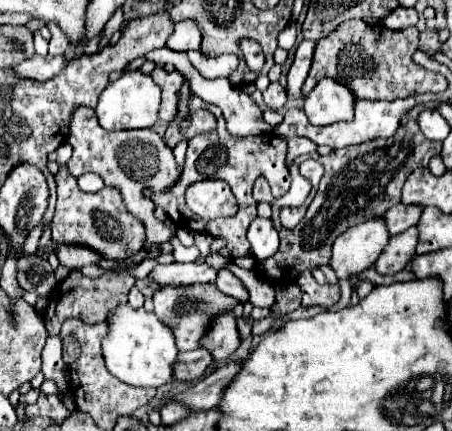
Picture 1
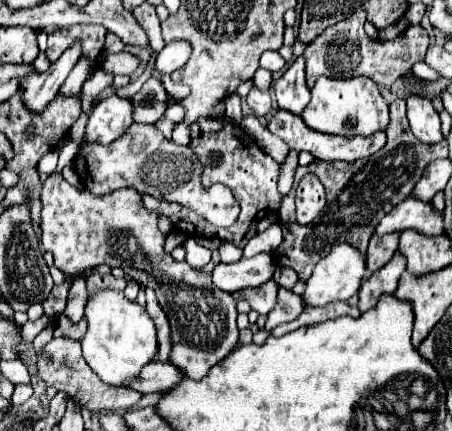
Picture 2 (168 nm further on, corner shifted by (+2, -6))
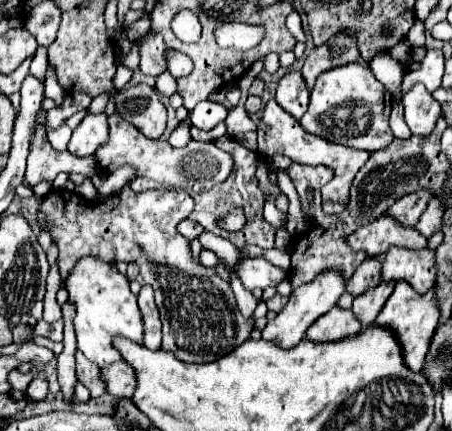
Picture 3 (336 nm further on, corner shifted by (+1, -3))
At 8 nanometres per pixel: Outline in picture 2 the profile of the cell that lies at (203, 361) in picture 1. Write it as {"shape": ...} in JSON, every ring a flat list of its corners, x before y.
{"shape":[[152,361,132,383,128,383,128,389,140,391,140,393,160,393,172,389,180,379,182,371,174,367,172,363,162,363,162,361]]}

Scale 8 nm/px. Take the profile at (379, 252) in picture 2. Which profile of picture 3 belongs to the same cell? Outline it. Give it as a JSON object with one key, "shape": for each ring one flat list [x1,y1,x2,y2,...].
{"shape":[[369,256,367,260,363,260,361,266,355,270,355,274,349,278,347,292,351,292,353,296,359,296,367,288,377,286,381,282,381,266,383,262,377,256]]}

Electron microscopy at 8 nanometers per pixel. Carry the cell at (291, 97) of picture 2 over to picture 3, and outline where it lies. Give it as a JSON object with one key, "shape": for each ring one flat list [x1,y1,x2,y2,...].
{"shape":[[300,71,287,72,276,89,275,100,297,120,305,114,309,104,309,90]]}

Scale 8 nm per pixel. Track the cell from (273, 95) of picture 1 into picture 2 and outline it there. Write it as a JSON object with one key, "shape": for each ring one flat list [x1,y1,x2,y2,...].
{"shape":[[256,87,250,89,250,93,248,93,248,97,246,97,246,103,248,103,248,107,254,111,254,115,258,115,258,117,264,117,266,113,272,111,270,93,264,93,264,91,256,89]]}

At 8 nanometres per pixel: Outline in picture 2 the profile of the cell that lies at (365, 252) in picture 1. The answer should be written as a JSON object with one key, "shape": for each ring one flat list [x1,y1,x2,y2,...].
{"shape":[[340,243,336,247,332,247,332,251,322,257,316,265,316,269,312,271,310,279,306,281,306,289,300,295,302,303,306,307,322,307,334,301,348,301,362,285,362,277,366,275,366,257,352,245,348,243]]}

